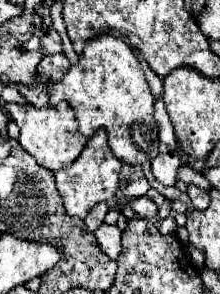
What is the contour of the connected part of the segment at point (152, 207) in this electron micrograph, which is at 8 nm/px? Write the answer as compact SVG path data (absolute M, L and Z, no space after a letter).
M147 196L129 202L119 203L114 206L114 209L121 210L125 206L132 207L136 214L141 218L155 217L158 211L157 205Z

